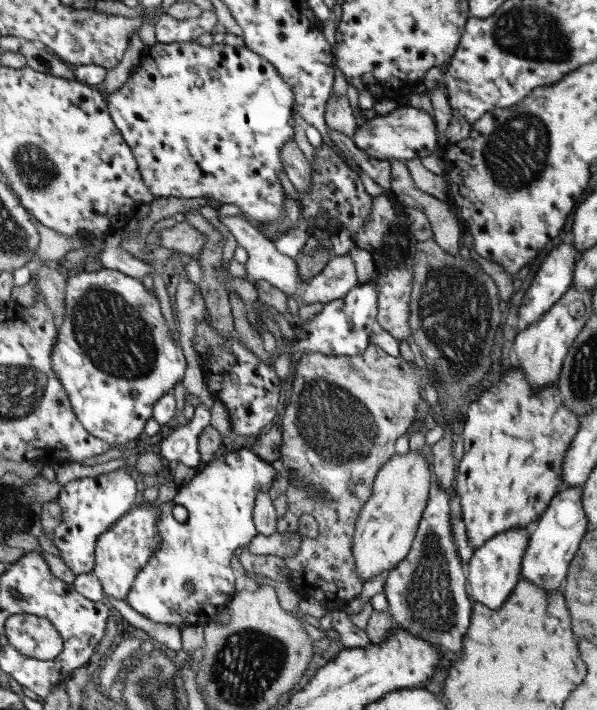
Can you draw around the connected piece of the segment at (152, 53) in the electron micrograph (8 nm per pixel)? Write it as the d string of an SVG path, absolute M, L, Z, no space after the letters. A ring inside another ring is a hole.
M156 42L151 46L142 48L138 64L132 68L121 87L109 93L105 101L113 125L133 154L143 184L147 186L147 189L155 198L175 196L175 198L187 198L191 202L194 198L209 196L211 200L216 200L221 204L239 206L241 214L254 226L272 223L282 215L282 202L285 199L285 194L278 176L285 171L283 171L280 157L285 144L293 141L295 102L290 86L283 82L282 77L279 76L273 65L258 54L251 52L244 45L233 47L226 45L224 42L220 44L212 42L209 46L199 46L195 42L173 42L171 44Z

